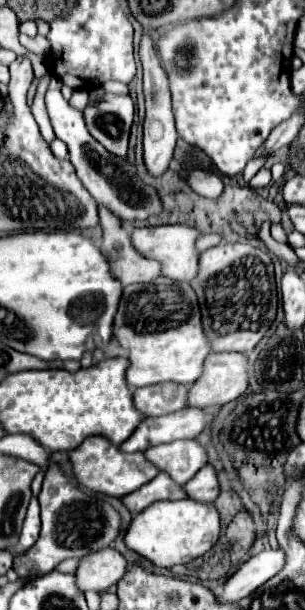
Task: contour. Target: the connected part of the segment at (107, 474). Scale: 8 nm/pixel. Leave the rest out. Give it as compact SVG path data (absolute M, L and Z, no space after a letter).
M103 436L85 438L75 450L69 452L69 462L71 462L73 474L81 486L85 486L93 492L99 492L99 494L115 496L115 498L121 498L125 494L141 488L143 484L147 484L149 480L153 480L159 474L157 468L145 460L143 452L125 454Z

